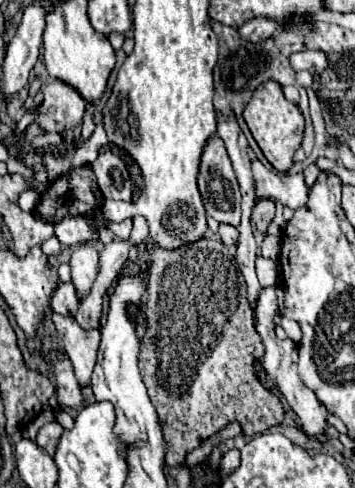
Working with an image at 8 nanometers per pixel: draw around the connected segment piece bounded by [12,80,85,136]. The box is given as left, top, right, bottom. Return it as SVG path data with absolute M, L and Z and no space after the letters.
M53 80L43 90L43 102L37 114L28 111L17 123L12 136L21 134L31 122L39 122L47 132L71 130L83 120L85 100L83 96L63 80Z

